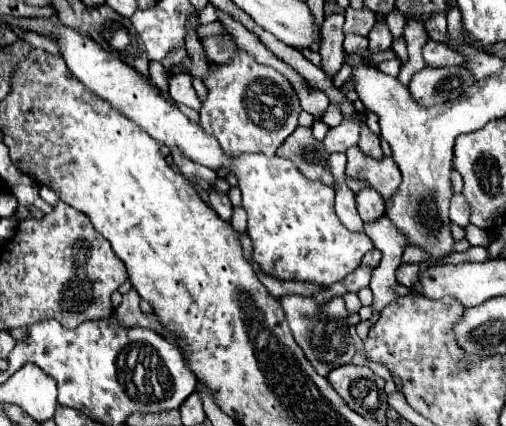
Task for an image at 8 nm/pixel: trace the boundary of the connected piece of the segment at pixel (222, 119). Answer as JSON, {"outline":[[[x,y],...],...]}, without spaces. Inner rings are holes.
{"outline":[[[244,51],[226,63],[212,65],[212,73],[204,79],[208,97],[200,109],[200,125],[214,135],[220,147],[230,155],[266,153],[274,155],[288,135],[298,127],[300,103],[292,85],[272,67],[260,65]]]}

